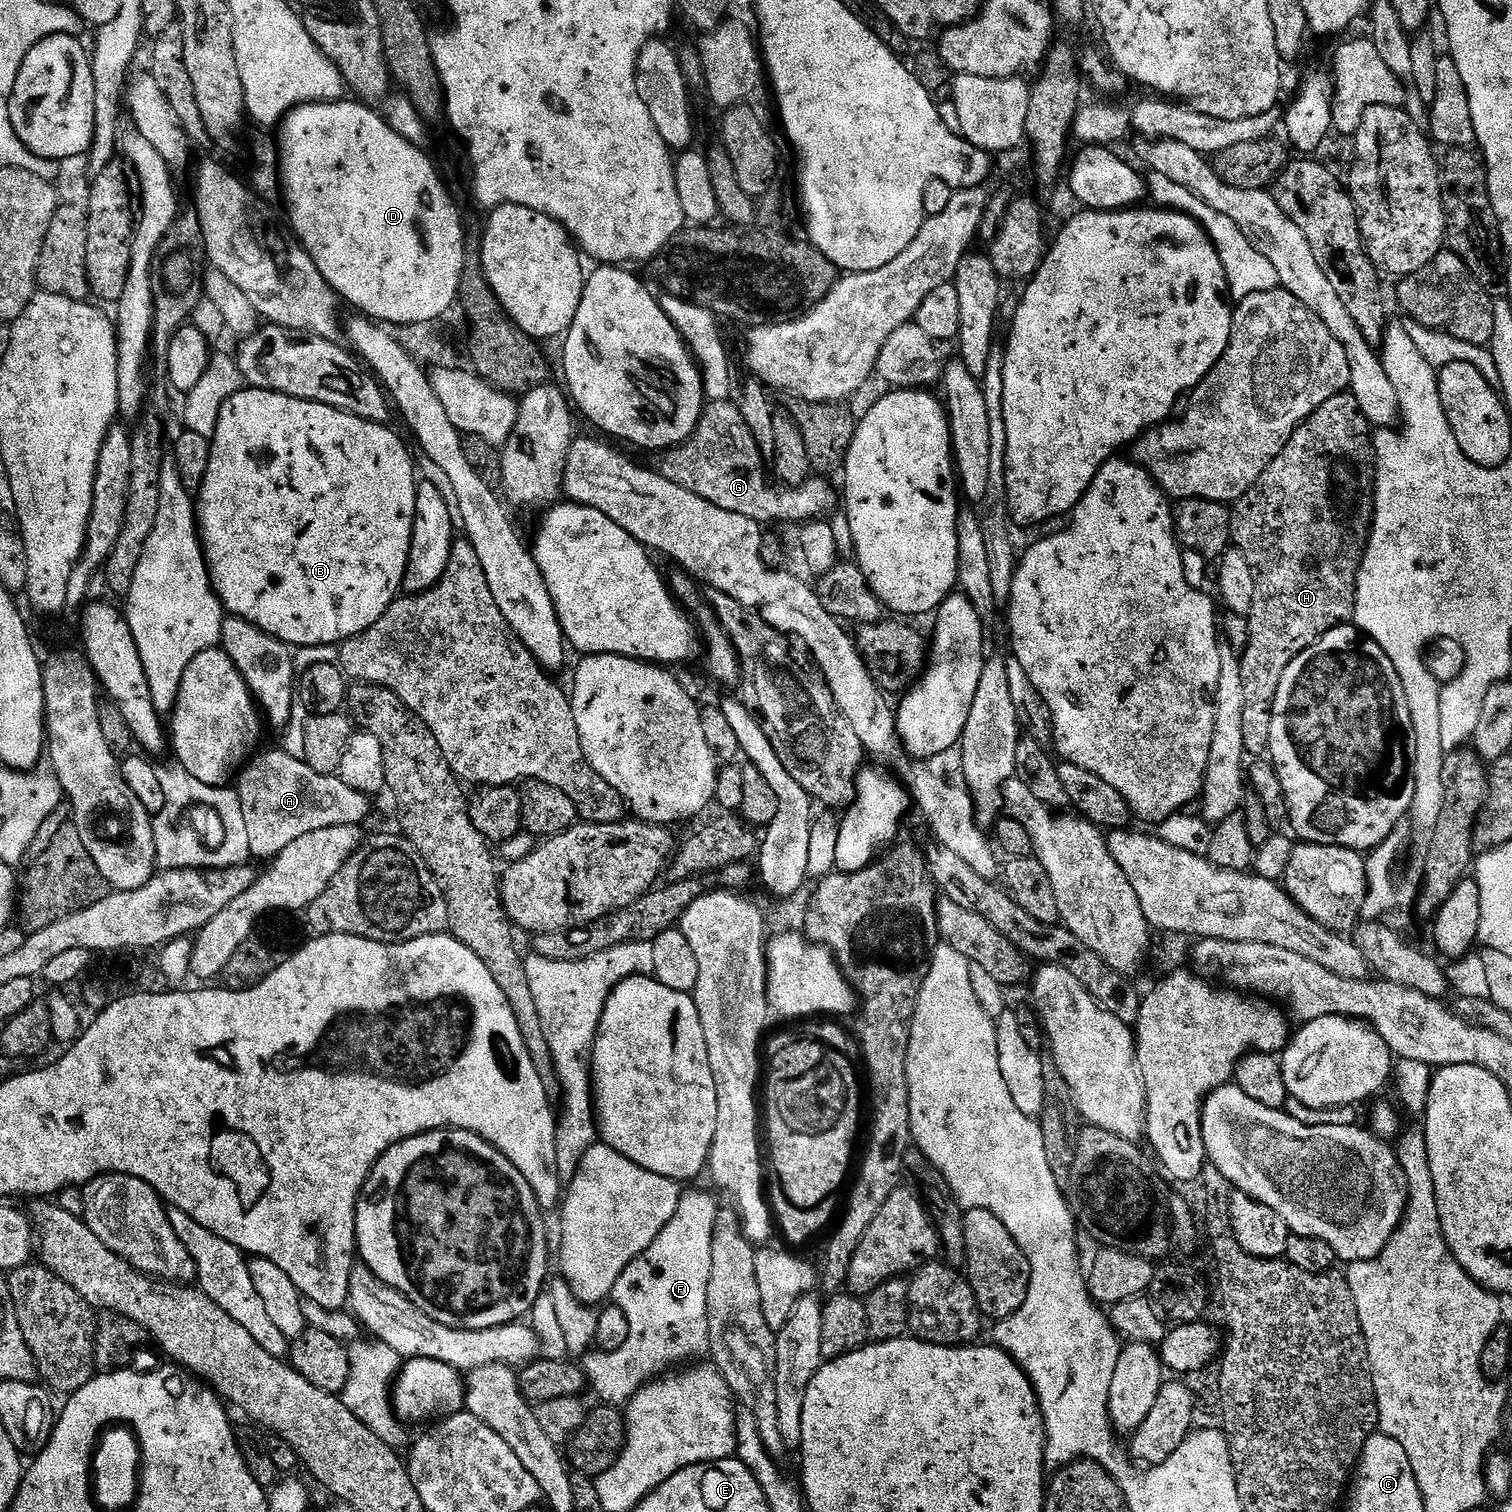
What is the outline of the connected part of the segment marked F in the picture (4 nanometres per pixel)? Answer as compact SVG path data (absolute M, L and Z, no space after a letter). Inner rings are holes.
M683 1189L674 1217L659 1232L658 1238L619 1275L610 1298L626 1314L630 1335L620 1350L592 1350L582 1359L585 1379L605 1405L625 1405L638 1389L673 1369L670 1367L709 1353L706 1291L714 1222L719 1209L719 1202L710 1193Z

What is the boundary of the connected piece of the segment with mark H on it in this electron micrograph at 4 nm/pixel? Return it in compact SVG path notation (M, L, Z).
M1351 391L1339 392L1330 402L1322 402L1310 418L1306 418L1296 427L1290 442L1266 466L1262 478L1246 490L1240 499L1231 505L1232 509L1232 544L1239 548L1252 567L1254 574L1254 606L1247 614L1250 628L1249 645L1246 646L1240 656L1240 669L1242 670L1242 687L1246 690L1246 714L1242 718L1242 742L1245 753L1252 758L1260 758L1267 753L1270 746L1270 722L1274 710L1274 698L1278 694L1278 682L1282 682L1282 674L1286 674L1286 666L1302 654L1314 642L1318 642L1326 633L1335 628L1347 625L1356 614L1356 583L1358 582L1358 570L1364 561L1364 551L1368 548L1368 535L1372 533L1372 517L1376 514L1376 449L1374 447L1374 428L1368 423L1366 414L1358 406L1358 402L1352 396Z

